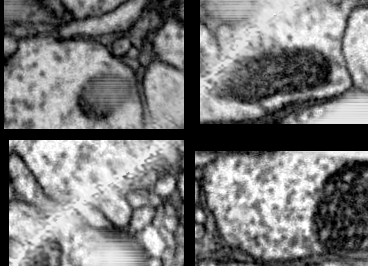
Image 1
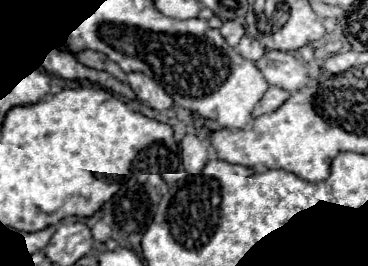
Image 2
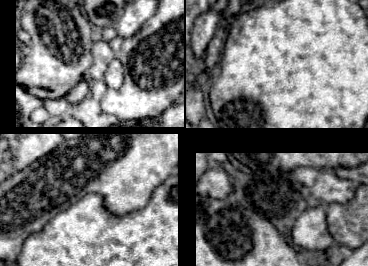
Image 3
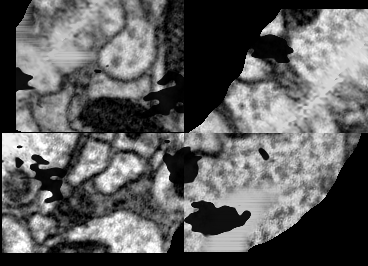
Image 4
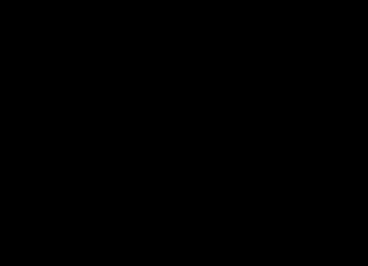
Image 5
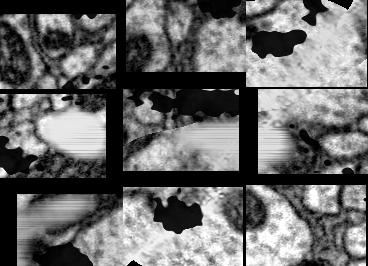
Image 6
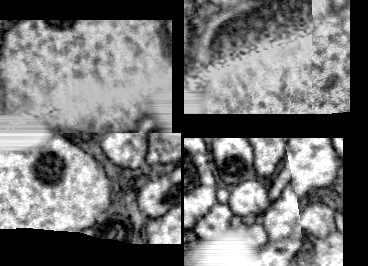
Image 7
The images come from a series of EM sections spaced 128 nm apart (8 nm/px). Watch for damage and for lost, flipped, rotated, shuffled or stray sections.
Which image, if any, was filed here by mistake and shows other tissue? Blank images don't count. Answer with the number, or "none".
1

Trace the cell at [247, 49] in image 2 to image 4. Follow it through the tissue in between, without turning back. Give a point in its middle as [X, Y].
[114, 17]

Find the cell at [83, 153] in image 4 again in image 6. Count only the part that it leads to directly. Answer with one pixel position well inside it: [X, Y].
[345, 144]

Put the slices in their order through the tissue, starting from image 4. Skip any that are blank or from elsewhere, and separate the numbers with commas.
4, 7, 6, 3, 2

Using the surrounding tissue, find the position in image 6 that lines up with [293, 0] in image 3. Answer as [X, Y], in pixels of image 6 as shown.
[267, 19]

